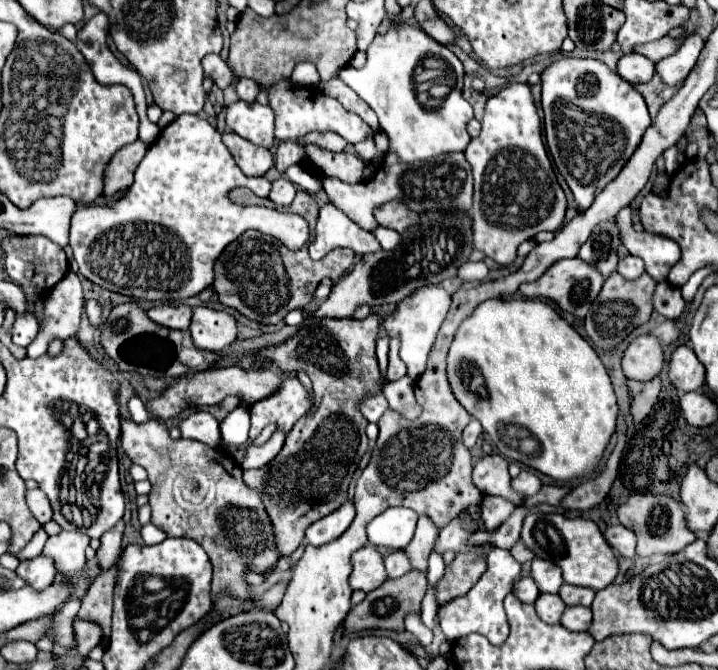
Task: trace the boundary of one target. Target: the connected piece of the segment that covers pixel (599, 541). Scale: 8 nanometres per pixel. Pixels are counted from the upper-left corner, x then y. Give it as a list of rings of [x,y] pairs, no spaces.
[[[534,511],[524,517],[520,539],[538,559],[556,563],[562,569],[566,583],[600,591],[618,575],[618,559],[598,525],[590,519],[568,519],[560,513]]]

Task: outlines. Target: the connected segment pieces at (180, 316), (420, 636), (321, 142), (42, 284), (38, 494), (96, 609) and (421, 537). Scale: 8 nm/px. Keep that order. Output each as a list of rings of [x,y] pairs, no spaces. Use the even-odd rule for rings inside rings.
[[[156,305],[152,309],[148,309],[148,317],[164,327],[170,329],[188,329],[190,319],[192,319],[192,309],[188,305]]]
[[[416,611],[408,613],[404,623],[406,623],[406,631],[410,631],[410,633],[420,641],[422,647],[428,647],[428,645],[432,643],[432,631],[422,623],[420,613],[416,613]]]
[[[308,133],[304,137],[306,143],[312,143],[312,145],[318,145],[320,149],[324,151],[344,151],[344,147],[348,145],[340,135],[336,133]]]
[[[8,234],[2,241],[2,249],[6,253],[5,270],[10,279],[18,285],[22,285],[26,299],[28,299],[28,311],[34,311],[32,303],[32,291],[34,287],[40,293],[50,291],[68,272],[68,259],[60,246],[42,235],[16,235]]]
[[[40,489],[28,491],[28,493],[26,493],[26,501],[28,501],[30,511],[34,513],[34,517],[36,517],[42,525],[52,519],[52,507],[50,507],[48,497],[44,495],[44,491],[40,491]]]
[[[116,567],[96,577],[88,593],[84,595],[82,607],[76,615],[76,619],[92,619],[92,623],[100,623],[104,637],[108,637],[112,629],[112,589],[114,585],[116,585]]]
[[[420,517],[412,541],[408,543],[408,547],[404,547],[404,553],[406,553],[412,569],[422,571],[422,573],[428,571],[428,557],[432,553],[436,537],[438,537],[436,525],[428,517]]]

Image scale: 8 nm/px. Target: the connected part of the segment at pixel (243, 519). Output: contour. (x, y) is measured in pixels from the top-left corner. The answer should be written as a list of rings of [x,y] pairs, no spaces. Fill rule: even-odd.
[[[122,419],[120,423],[120,441],[126,455],[132,463],[148,471],[152,483],[152,523],[160,527],[166,537],[190,537],[202,545],[214,565],[212,599],[220,593],[250,599],[252,587],[246,583],[244,573],[254,565],[268,565],[268,569],[274,569],[282,555],[276,551],[272,521],[264,511],[260,493],[244,483],[243,469],[228,453],[206,447],[206,443],[170,439],[162,421],[150,419],[144,425],[136,425],[132,419]],[[192,517],[196,519],[194,525],[190,523]]]

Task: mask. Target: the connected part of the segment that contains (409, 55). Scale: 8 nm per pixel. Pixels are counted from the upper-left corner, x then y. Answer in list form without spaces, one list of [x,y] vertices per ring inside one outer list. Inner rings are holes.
[[[400,25],[374,37],[372,47],[368,47],[366,65],[362,69],[348,65],[338,77],[376,111],[380,129],[388,135],[388,151],[372,159],[368,163],[370,167],[380,165],[388,153],[394,153],[404,163],[414,163],[444,153],[464,151],[470,143],[466,125],[474,119],[474,111],[462,97],[462,61],[446,45],[440,45],[418,27]],[[430,83],[454,83],[454,87],[446,97],[434,99],[428,97]]]

